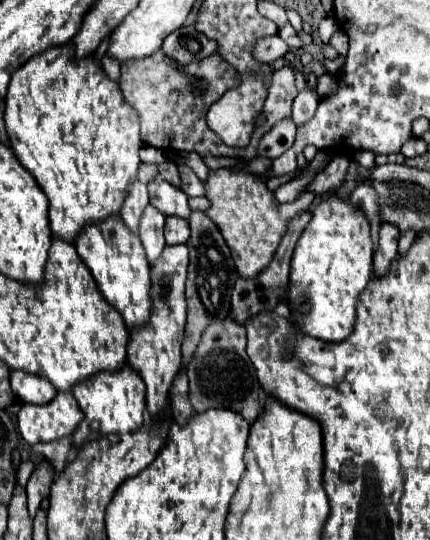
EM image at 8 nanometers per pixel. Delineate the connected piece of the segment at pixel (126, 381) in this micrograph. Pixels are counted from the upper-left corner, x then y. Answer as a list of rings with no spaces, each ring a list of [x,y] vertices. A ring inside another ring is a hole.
[[[128,363],[124,369],[112,371],[112,375],[96,375],[96,379],[80,383],[80,387],[72,387],[72,393],[84,411],[84,421],[72,435],[76,449],[90,439],[100,439],[108,433],[130,433],[144,423],[144,381],[132,371],[132,367],[128,367]]]

